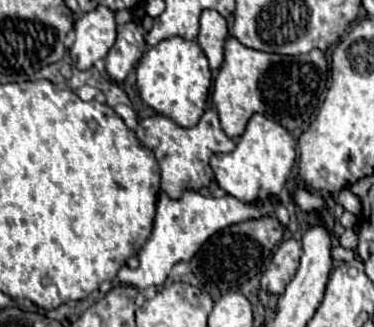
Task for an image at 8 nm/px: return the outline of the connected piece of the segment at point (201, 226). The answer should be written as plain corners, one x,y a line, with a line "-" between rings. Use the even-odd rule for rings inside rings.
185,191
181,199
169,199
167,195
159,195
155,219
153,219
153,231
145,245
141,247
141,259
137,269
125,269
117,273
119,281
125,285
133,285
137,289
147,289
151,285
163,285
171,267
179,261
189,261
203,243
217,231
243,223
245,219
261,219
265,215
273,215
273,207
281,203
283,199
279,195
269,195
267,199
259,199
253,203
243,203
231,195
225,195
221,199
215,197
203,197
197,191

